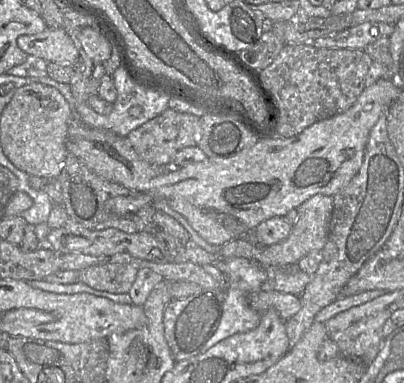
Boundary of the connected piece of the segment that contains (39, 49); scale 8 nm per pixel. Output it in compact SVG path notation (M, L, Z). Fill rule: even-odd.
M46 28L34 35L21 35L17 46L28 55L36 56L60 66L71 66L79 53L68 34L61 28Z

